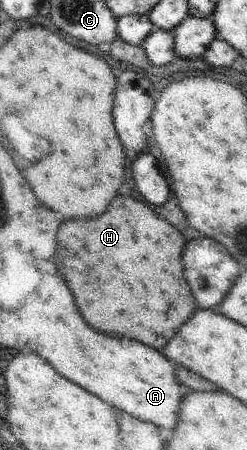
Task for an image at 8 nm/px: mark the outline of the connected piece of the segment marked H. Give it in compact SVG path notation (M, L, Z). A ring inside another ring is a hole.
M116 197L114 205L98 219L62 223L56 243L58 271L74 293L80 315L92 329L130 337L162 350L198 309L182 269L184 235L134 197Z

